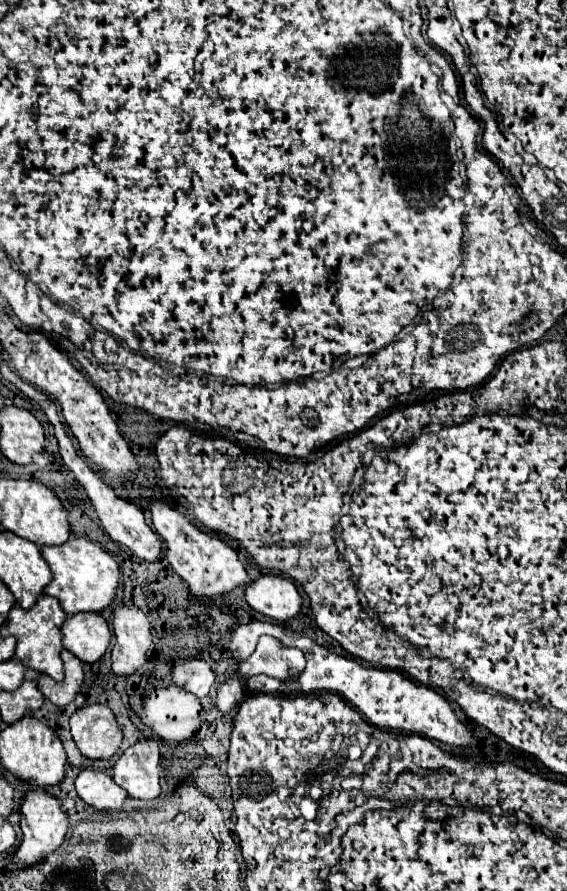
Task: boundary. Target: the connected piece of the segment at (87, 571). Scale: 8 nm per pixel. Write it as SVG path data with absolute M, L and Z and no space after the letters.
M72 536L62 546L42 548L42 556L50 564L50 570L54 574L44 592L58 598L68 616L78 612L102 612L116 598L116 590L120 584L120 566L114 556L100 544L94 544L80 536Z

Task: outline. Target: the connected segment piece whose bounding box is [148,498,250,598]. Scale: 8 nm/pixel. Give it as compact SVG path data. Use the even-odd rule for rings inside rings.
M148 498L148 502L152 512L152 524L164 542L166 558L172 564L174 572L184 582L188 582L190 592L194 596L214 598L220 594L228 594L234 588L244 588L250 582L242 562L238 560L238 554L224 540L200 530L196 524L192 524L188 518L184 518L180 512L168 506L164 500Z

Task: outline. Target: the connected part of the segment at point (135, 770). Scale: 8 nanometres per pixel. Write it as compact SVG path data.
M138 740L114 764L112 778L132 798L152 800L160 796L160 756L156 740Z

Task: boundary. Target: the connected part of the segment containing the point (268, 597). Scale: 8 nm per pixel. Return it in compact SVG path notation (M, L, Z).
M262 574L252 580L244 588L244 598L256 612L278 622L296 618L302 606L302 598L294 582L278 574Z

